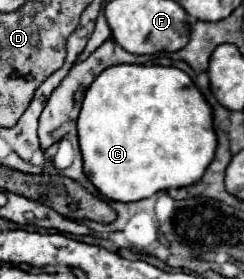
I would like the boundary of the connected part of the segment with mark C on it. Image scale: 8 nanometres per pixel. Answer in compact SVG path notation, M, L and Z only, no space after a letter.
M118 64L106 68L84 96L78 116L78 136L84 156L84 174L106 198L118 202L136 202L160 190L196 184L212 162L218 146L212 106L190 76L174 66Z

